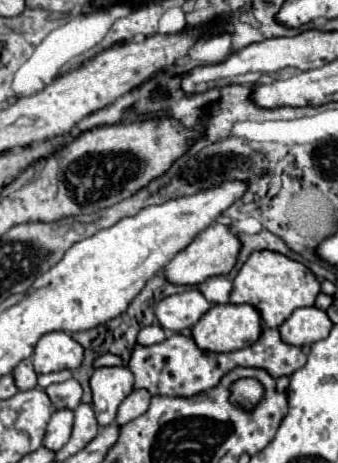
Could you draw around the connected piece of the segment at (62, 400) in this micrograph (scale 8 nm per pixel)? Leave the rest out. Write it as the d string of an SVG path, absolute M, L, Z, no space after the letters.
M69 379L65 383L55 383L45 389L55 409L75 409L81 403L81 385L75 379Z

